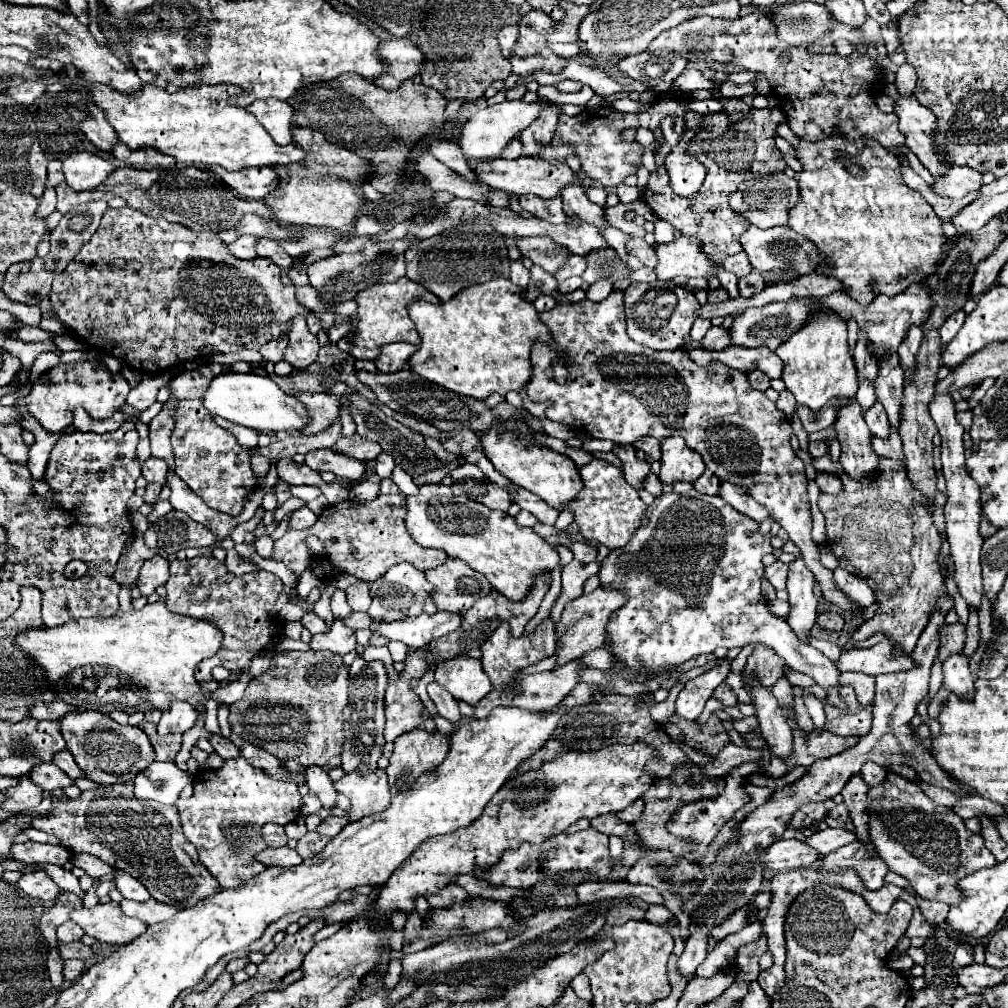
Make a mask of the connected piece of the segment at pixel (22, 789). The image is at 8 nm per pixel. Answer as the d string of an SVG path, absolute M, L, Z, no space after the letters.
M25 775L19 777L19 783L15 787L9 787L5 791L1 791L5 795L5 801L1 805L3 811L7 813L21 813L21 811L31 811L41 803L41 793L43 789L33 785L33 781Z

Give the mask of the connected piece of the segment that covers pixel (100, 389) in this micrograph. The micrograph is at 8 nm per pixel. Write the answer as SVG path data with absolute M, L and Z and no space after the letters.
M83 361L59 365L55 369L45 371L31 387L31 391L21 397L15 405L27 405L29 413L39 419L47 433L59 433L61 429L71 425L71 411L75 407L83 407L95 419L111 417L127 399L131 391L129 383L119 373L111 373L101 361Z

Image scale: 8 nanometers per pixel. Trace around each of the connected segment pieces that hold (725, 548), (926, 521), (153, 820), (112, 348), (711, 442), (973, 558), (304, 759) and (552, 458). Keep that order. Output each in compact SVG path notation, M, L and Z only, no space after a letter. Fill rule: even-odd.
M695 489L687 493L663 493L645 513L647 515L641 521L643 525L637 527L637 533L633 533L625 547L609 551L597 573L599 585L605 591L619 591L627 597L627 603L611 615L607 627L605 647L611 651L615 667L611 681L617 675L625 681L647 677L655 669L681 665L697 655L713 653L717 647L733 649L749 643L763 643L771 647L793 671L811 675L819 687L841 687L839 671L833 661L815 647L797 641L793 629L785 625L785 619L771 613L769 603L763 597L761 585L765 565L761 559L775 551L771 547L771 533L761 533L757 521L745 517L721 497L709 497Z
M829 453L815 459L813 467L837 473L843 481L845 491L843 495L831 497L833 503L827 503L827 495L819 497L819 509L827 519L827 541L839 565L863 577L877 597L875 603L879 603L875 617L863 623L861 629L853 633L853 639L863 641L883 631L891 641L899 641L909 653L937 609L937 599L947 595L941 565L937 561L941 537L933 525L931 501L913 487L901 461L889 467L889 459L881 459L877 473L867 485L853 481L839 463L831 461Z
M129 781L83 791L77 799L59 799L53 813L33 819L33 827L55 835L71 853L91 853L133 875L161 903L191 907L217 889L217 881L201 865L195 845L183 835L177 807L137 799Z
M119 207L119 209L107 209L99 229L95 231L95 235L91 237L89 243L85 243L79 251L79 255L67 265L65 271L61 271L55 281L53 281L53 289L49 293L51 305L59 317L59 321L69 327L71 331L75 331L79 337L83 337L83 341L97 349L99 353L105 355L113 355L117 359L121 359L123 363L127 363L129 367L133 367L139 373L157 373L157 371L165 371L171 369L175 365L183 365L185 361L193 361L193 359L201 359L201 357L209 357L213 353L231 353L231 351L241 351L241 349L261 349L267 341L277 339L281 333L287 333L291 323L289 319L295 315L307 315L309 309L301 307L295 299L295 285L291 283L283 283L281 281L281 269L265 259L265 257L255 257L255 259L237 259L231 253L227 253L227 245L213 233L213 231L201 231L201 233L193 233L189 229L185 229L183 225L177 223L169 223L165 219L151 219L145 217L143 213L139 213L137 209L131 207Z
M611 293L605 301L599 303L593 303L589 299L583 299L579 303L557 303L551 311L541 313L539 319L551 331L551 343L555 343L557 349L553 349L551 343L533 343L533 377L529 379L527 395L533 401L547 403L547 419L565 423L575 429L585 429L595 439L611 439L619 445L635 443L643 435L653 435L657 439L681 435L687 445L703 457L709 471L713 471L719 479L727 479L745 487L755 501L767 507L773 519L779 521L781 527L787 531L789 539L801 549L805 565L809 565L829 603L845 611L859 607L835 589L833 573L825 569L819 561L819 545L811 539L811 513L807 499L805 465L789 445L789 439L793 437L791 423L785 413L775 407L775 403L771 403L761 391L753 389L747 383L747 375L743 371L729 369L721 363L699 367L687 353L679 349L653 351L645 345L631 341L625 333L625 309L621 293ZM561 357L565 357L565 363L569 365L569 377L565 379L565 383L553 381L553 361L559 361Z
M947 395L933 397L929 403L931 417L939 429L941 435L941 461L943 461L943 475L947 481L947 502L945 505L945 521L947 521L947 539L951 545L951 559L955 563L953 579L957 583L959 593L965 597L965 601L973 607L979 607L981 595L983 595L983 579L981 579L981 563L979 563L979 551L983 545L983 537L979 533L979 489L977 483L967 475L965 469L965 449L963 449L963 427L955 419L955 403Z
M281 651L273 655L273 667L263 675L249 681L243 699L231 703L229 723L231 731L245 737L249 743L269 751L277 759L295 759L303 767L321 765L323 769L333 769L341 765L343 749L343 709L347 705L347 683L349 667L343 663L343 655L331 651Z
M507 421L501 425L493 425L493 429L483 435L481 443L483 443L483 453L501 475L505 475L511 483L539 495L553 509L563 509L581 491L579 467L569 457L555 453L547 447L535 445L529 429L521 423Z

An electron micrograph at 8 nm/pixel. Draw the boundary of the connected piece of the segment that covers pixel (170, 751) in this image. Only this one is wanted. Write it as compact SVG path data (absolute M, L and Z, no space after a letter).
M143 721L139 727L149 737L159 761L173 761L175 759L175 755L181 749L181 735L159 735L155 725L149 721Z

